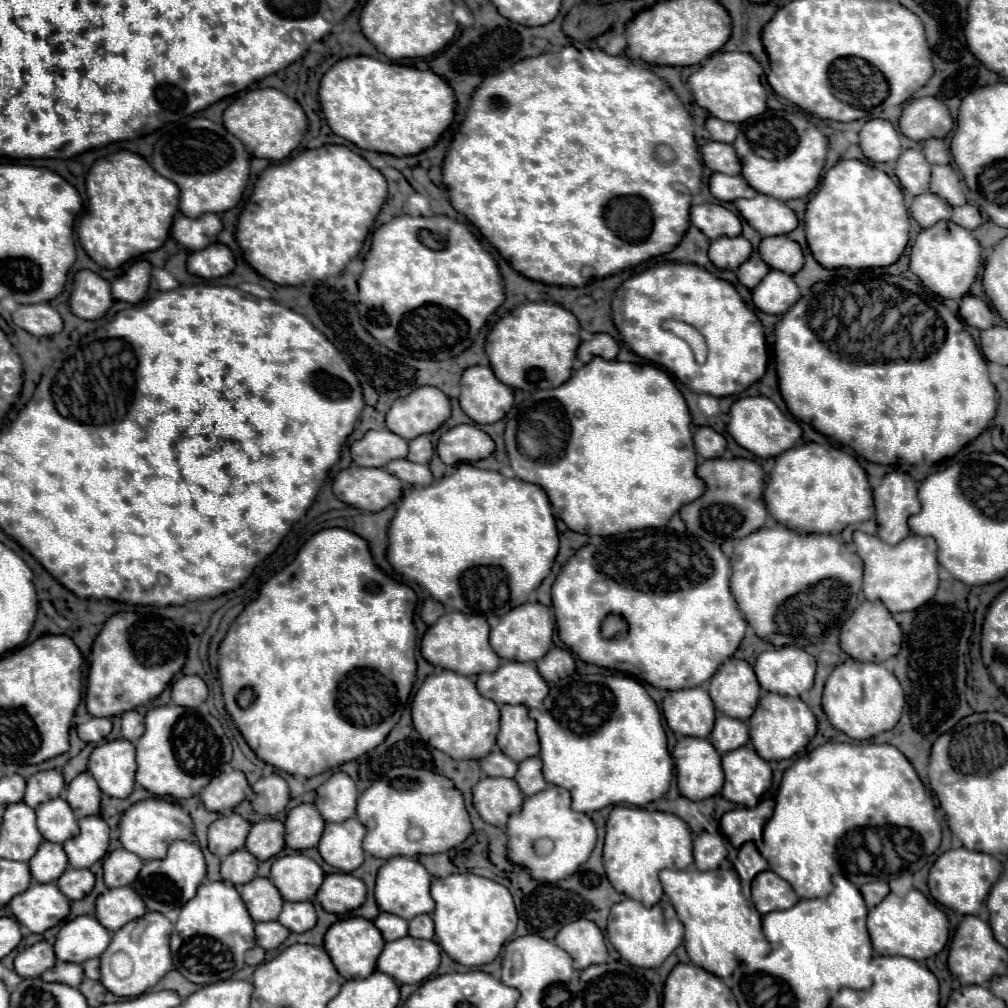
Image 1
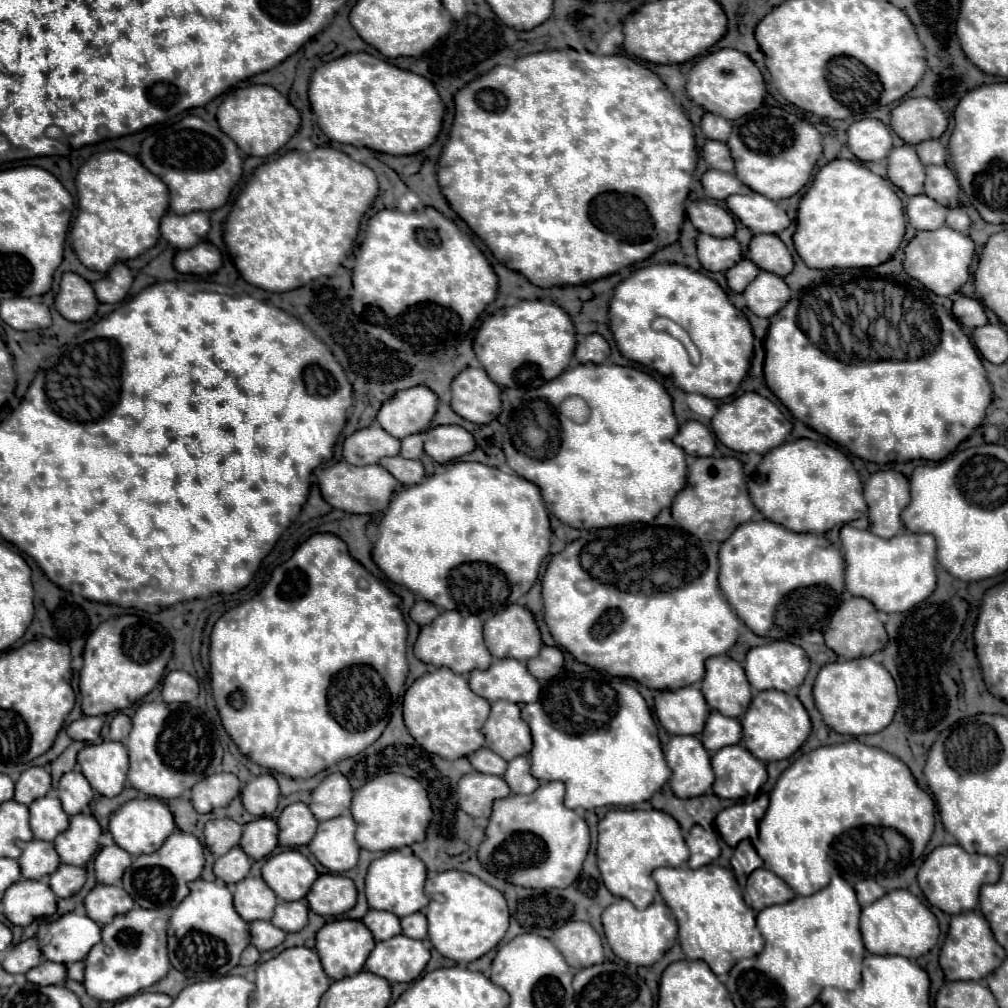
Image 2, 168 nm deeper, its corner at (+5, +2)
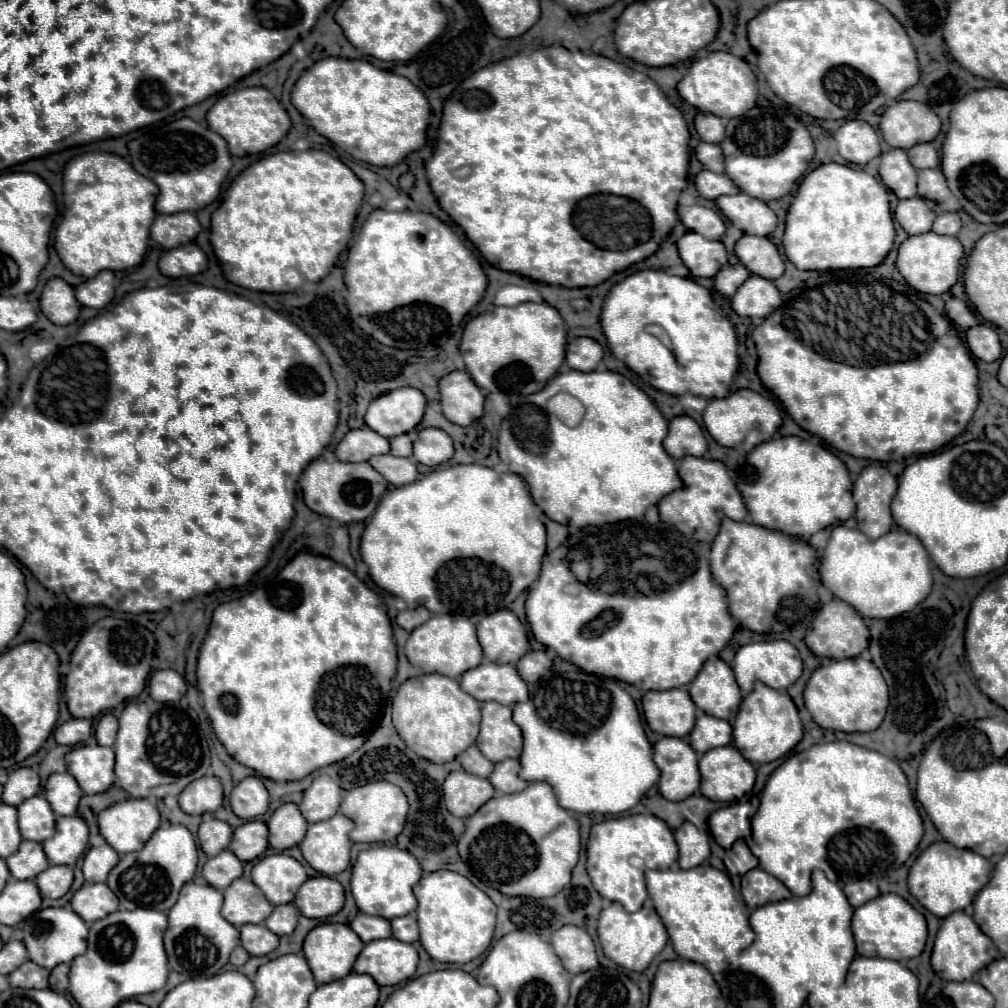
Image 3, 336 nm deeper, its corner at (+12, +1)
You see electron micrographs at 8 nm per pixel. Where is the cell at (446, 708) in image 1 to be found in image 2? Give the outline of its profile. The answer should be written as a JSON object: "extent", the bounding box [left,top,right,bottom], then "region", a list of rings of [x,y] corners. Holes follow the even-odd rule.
{"extent":[403,667,491,759],"region":[[[441,667],[435,673],[425,673],[407,689],[407,693],[403,697],[403,717],[405,717],[405,725],[407,725],[409,733],[425,751],[435,753],[443,759],[461,759],[485,745],[483,725],[489,717],[489,709],[491,709],[489,701],[479,697],[477,693],[473,693],[469,689],[467,679],[459,673],[453,673],[449,667]]]}

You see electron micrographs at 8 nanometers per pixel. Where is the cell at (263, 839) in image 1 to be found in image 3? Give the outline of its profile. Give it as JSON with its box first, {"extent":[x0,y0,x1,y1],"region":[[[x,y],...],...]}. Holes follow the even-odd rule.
{"extent":[230,820,268,860],"region":[[[252,820],[234,830],[230,850],[242,860],[256,860],[268,848],[268,828],[262,820]]]}

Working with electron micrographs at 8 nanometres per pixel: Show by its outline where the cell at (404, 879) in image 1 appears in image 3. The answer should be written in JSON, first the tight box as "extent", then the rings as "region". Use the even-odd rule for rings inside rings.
{"extent":[350,844,422,920],"region":[[[378,844],[358,854],[356,864],[352,866],[350,888],[360,912],[392,920],[396,916],[412,914],[416,910],[416,898],[412,888],[420,880],[420,876],[422,876],[422,868],[418,860],[410,856],[410,852],[400,850],[394,844],[392,846]]]}

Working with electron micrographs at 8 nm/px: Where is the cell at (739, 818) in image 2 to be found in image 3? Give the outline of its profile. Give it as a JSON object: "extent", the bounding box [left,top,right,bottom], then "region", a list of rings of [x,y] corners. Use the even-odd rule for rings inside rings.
{"extent":[708,796,760,848],"region":[[[752,796],[743,802],[733,802],[724,805],[720,810],[712,812],[708,826],[714,840],[722,848],[730,848],[738,839],[744,839],[751,834],[751,820],[758,810],[760,800]]]}

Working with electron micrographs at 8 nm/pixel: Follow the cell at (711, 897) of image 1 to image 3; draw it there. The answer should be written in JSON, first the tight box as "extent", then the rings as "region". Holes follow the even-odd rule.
{"extent":[644,864,754,994],"region":[[[708,864],[690,870],[646,868],[644,874],[646,874],[648,894],[668,930],[669,941],[676,954],[686,960],[698,962],[706,970],[710,970],[722,994],[722,980],[724,980],[722,970],[726,970],[728,962],[754,942],[754,932],[750,928],[747,907],[740,892],[732,888],[729,874],[716,870]]]}

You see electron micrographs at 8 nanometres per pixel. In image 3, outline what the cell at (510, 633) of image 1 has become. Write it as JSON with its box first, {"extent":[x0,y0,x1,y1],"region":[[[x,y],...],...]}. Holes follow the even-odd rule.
{"extent":[474,610,528,664],"region":[[[510,610],[474,615],[476,635],[484,656],[498,664],[516,664],[528,650],[522,622]]]}

